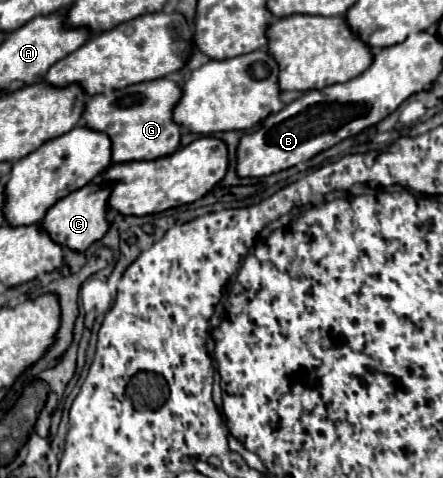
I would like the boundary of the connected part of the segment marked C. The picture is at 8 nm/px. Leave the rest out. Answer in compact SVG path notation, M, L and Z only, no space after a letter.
M88 184L72 194L68 194L66 198L58 200L42 218L40 228L44 232L48 232L48 236L64 246L70 248L74 252L84 252L90 244L94 244L96 240L100 240L106 232L108 232L108 222L106 222L106 210L108 210L108 196L110 196L110 188L102 186L102 184Z

